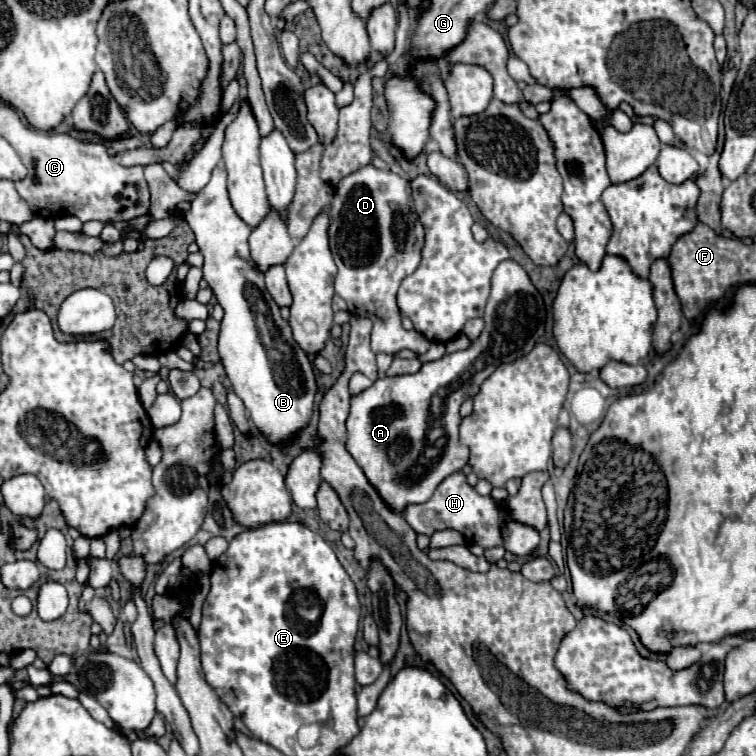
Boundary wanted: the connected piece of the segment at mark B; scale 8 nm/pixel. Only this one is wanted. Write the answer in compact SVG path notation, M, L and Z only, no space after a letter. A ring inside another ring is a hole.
M224 165L214 167L212 179L208 181L208 185L202 191L198 191L198 195L192 201L192 207L184 215L184 219L188 221L190 229L194 231L196 243L198 243L200 253L204 257L204 267L202 267L204 279L210 285L210 289L214 291L218 303L224 309L222 329L220 329L220 337L218 337L218 353L220 353L220 361L222 361L222 365L226 369L226 377L230 379L234 393L248 407L250 419L252 419L254 427L264 435L264 439L270 445L288 443L302 429L306 429L306 425L312 419L314 395L318 391L316 377L314 377L314 365L308 359L308 355L294 341L288 321L280 315L280 307L276 305L272 295L266 293L264 273L252 261L250 247L248 247L250 227L248 227L248 223L244 223L238 217L238 213L234 211L234 207L232 207L232 203L228 199L226 167Z

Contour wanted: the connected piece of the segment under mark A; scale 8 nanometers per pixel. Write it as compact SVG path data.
M502 261L492 275L492 291L484 311L484 331L478 339L470 343L468 349L444 355L438 361L424 363L422 369L414 375L396 375L396 377L380 377L362 391L360 395L350 399L350 415L346 421L348 427L348 451L356 463L360 463L362 471L372 479L372 485L396 507L396 511L404 511L410 503L424 503L432 497L436 487L452 473L460 471L468 463L468 449L458 441L458 425L460 425L460 405L464 399L474 397L480 389L480 383L492 375L492 371L502 363L512 363L518 357L528 355L536 341L544 335L544 319L546 309L542 295L532 285L528 273L516 261Z

